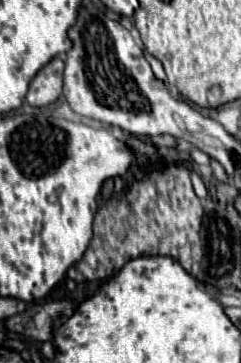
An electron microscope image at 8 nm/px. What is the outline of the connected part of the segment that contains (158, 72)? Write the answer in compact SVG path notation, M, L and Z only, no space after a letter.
M145 49L143 51L146 59L150 62L150 65L155 77L157 77L157 79L159 80L162 80L165 83L165 85L167 85L167 88L171 91L164 68L160 63L160 61L158 61L155 57L150 55Z

